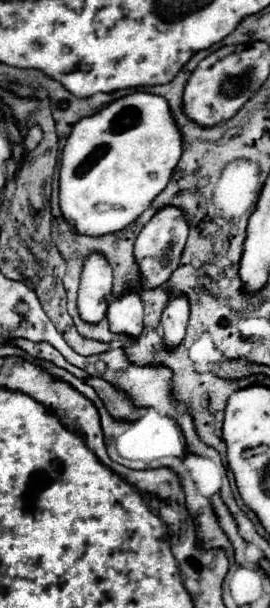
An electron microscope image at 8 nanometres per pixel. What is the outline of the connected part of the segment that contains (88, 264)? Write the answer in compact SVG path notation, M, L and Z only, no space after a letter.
M92 252L84 260L78 290L78 312L82 320L100 322L106 316L110 300L112 300L112 268L102 254Z

